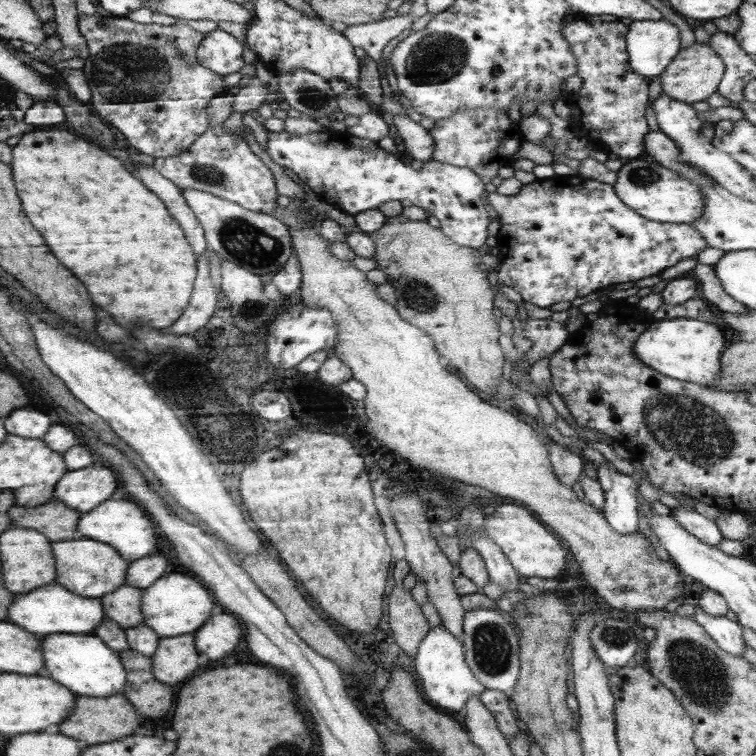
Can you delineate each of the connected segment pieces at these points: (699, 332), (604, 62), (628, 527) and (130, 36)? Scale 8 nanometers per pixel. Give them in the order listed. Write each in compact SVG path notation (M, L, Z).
M680 317L652 321L648 330L636 340L633 351L637 357L670 378L708 387L721 376L720 354L726 346L726 338L714 324Z
M594 15L594 20L575 18L572 23L564 23L561 31L571 44L573 53L576 54L576 68L579 68L577 76L584 82L578 94L576 102L570 105L570 125L573 126L576 136L584 136L589 142L598 146L601 150L614 153L624 161L630 158L638 158L646 150L645 137L649 134L646 123L646 104L648 104L649 80L637 73L628 62L629 54L626 52L626 36L628 25L621 19L607 22Z
M596 465L596 478L605 490L605 505L601 509L613 529L620 534L639 530L639 506L636 497L639 485L630 475L625 475L608 465Z
M79 14L79 31L85 36L89 57L81 70L86 74L94 110L115 131L128 140L130 146L156 158L168 158L185 150L210 127L208 103L224 90L224 80L198 59L199 46L206 36L190 23L180 21L169 26L156 23L142 24L128 17L106 14L86 16Z

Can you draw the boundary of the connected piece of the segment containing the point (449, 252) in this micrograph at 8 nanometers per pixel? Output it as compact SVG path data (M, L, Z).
M404 215L386 217L385 223L382 225L380 230L369 233L374 239L377 252L372 257L377 263L378 270L382 270L387 275L388 284L392 284L396 290L396 303L394 306L397 308L399 313L407 320L414 324L416 327L420 327L420 330L426 331L428 335L435 341L436 346L440 349L440 354L444 355L444 358L448 361L448 366L456 369L461 376L465 378L472 386L475 386L478 390L481 390L486 396L488 394L494 394L498 384L502 382L502 376L504 376L504 362L506 362L506 356L498 344L498 336L500 336L500 330L498 330L498 324L496 324L496 318L494 314L490 312L494 308L492 300L494 300L494 290L486 278L486 266L482 262L482 254L478 252L478 249L472 247L462 246L460 243L455 243L448 235L445 235L442 230L432 227L426 220L414 221L408 219Z

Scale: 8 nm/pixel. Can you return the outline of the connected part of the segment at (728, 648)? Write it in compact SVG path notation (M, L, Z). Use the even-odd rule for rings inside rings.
M695 603L695 615L692 616L704 630L711 635L713 639L726 652L733 655L742 655L744 652L744 639L742 638L742 629L738 621L728 619L727 617L712 616L708 614L700 605Z

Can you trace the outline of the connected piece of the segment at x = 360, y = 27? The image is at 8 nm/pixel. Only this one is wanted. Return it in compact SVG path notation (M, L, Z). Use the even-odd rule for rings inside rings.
M407 13L404 15L393 14L388 18L349 26L343 35L356 48L362 48L367 56L376 62L381 62L382 50L388 46L388 42L396 36L400 36L406 28L411 27L413 18Z

